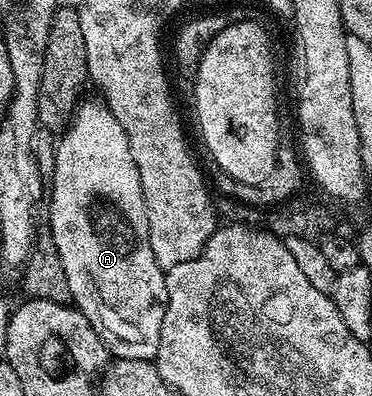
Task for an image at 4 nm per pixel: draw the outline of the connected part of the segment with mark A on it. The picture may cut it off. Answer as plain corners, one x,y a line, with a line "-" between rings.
82,100
79,101
68,125
57,135
57,138
52,146
54,167
51,168
50,174
48,170
50,238
54,241
52,249
58,255
64,270
64,276
68,280
73,305
86,317
88,324
92,324
92,328
98,333
100,340
106,345
107,351
114,358
144,360
145,362
157,359
158,345
160,344
160,324
164,324
164,312
166,311
166,276
148,241
148,216
144,208
144,192
140,188
140,172
136,168
136,160
132,160
128,136
124,132
124,128
116,120
116,116
112,116
110,109
101,101
86,102
86,100

